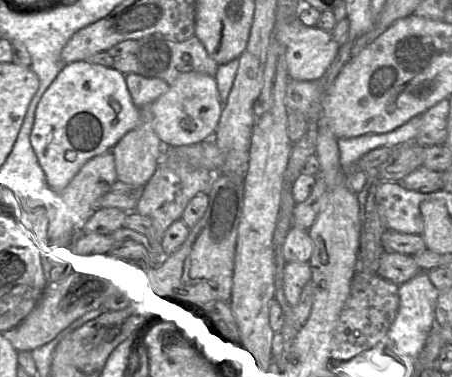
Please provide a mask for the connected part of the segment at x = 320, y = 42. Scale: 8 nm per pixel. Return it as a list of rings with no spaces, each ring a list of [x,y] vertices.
[[[299,19],[290,25],[281,25],[277,38],[286,48],[286,63],[290,79],[311,81],[320,79],[334,61],[340,45],[333,39],[331,32],[316,27],[308,27]]]

